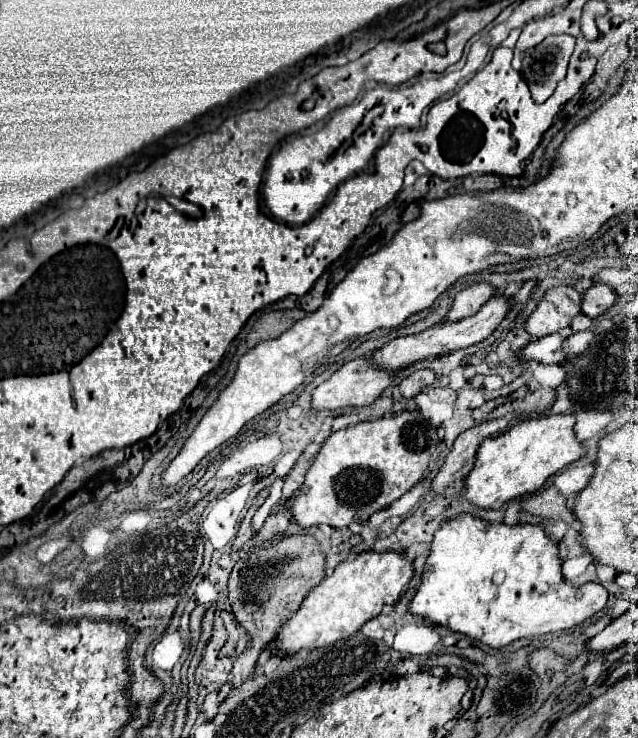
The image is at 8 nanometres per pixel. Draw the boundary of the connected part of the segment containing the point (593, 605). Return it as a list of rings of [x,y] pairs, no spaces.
[[[463,514],[455,520],[445,522],[437,530],[431,544],[431,554],[423,568],[421,584],[409,604],[409,612],[427,618],[437,626],[461,632],[471,640],[479,640],[489,648],[503,648],[517,640],[535,638],[541,634],[583,624],[587,618],[605,608],[607,598],[607,590],[597,582],[589,582],[581,588],[565,582],[561,574],[559,548],[545,536],[541,526],[489,524],[469,514]]]

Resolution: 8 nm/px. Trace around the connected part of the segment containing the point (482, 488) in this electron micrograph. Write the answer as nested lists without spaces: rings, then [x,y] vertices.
[[[557,414],[549,418],[537,416],[515,422],[505,432],[485,438],[477,450],[473,470],[465,478],[463,498],[477,508],[497,510],[509,500],[539,490],[549,476],[585,456],[585,448],[575,440],[573,424],[575,416],[571,414]]]

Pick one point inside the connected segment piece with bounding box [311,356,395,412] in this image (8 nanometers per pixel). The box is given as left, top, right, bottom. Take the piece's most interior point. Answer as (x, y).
(357, 383)

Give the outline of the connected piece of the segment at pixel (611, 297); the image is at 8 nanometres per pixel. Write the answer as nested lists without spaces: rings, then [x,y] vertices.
[[[593,282],[593,286],[583,292],[581,310],[589,318],[595,318],[595,316],[603,314],[605,310],[609,310],[615,304],[615,298],[617,298],[617,294],[609,286],[599,284],[599,282]]]

